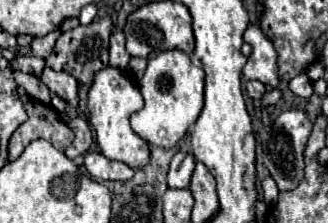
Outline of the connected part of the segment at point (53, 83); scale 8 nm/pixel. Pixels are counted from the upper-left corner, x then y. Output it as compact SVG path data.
M45 68L39 78L47 84L47 88L51 92L55 92L59 98L63 98L69 106L77 108L77 104L79 104L77 80L71 78L71 74L63 74L63 72L55 72L51 68Z

